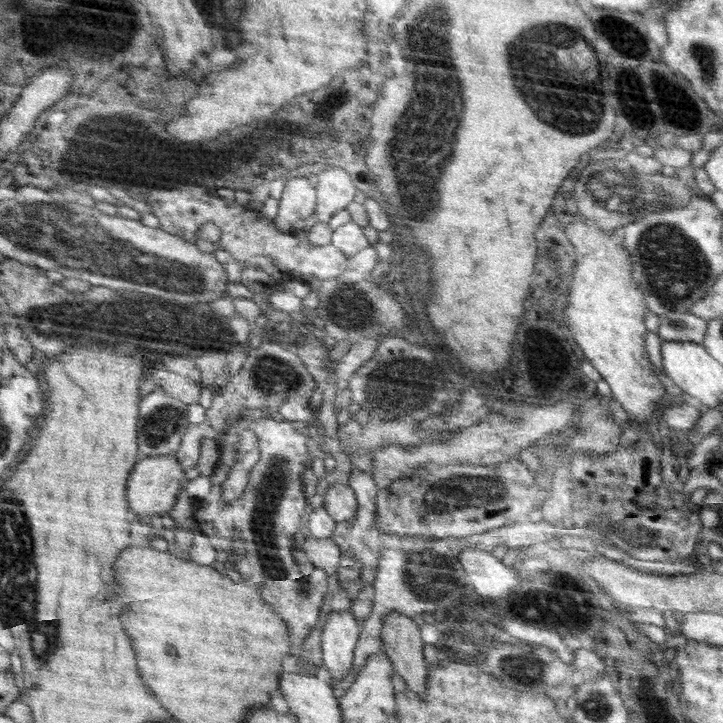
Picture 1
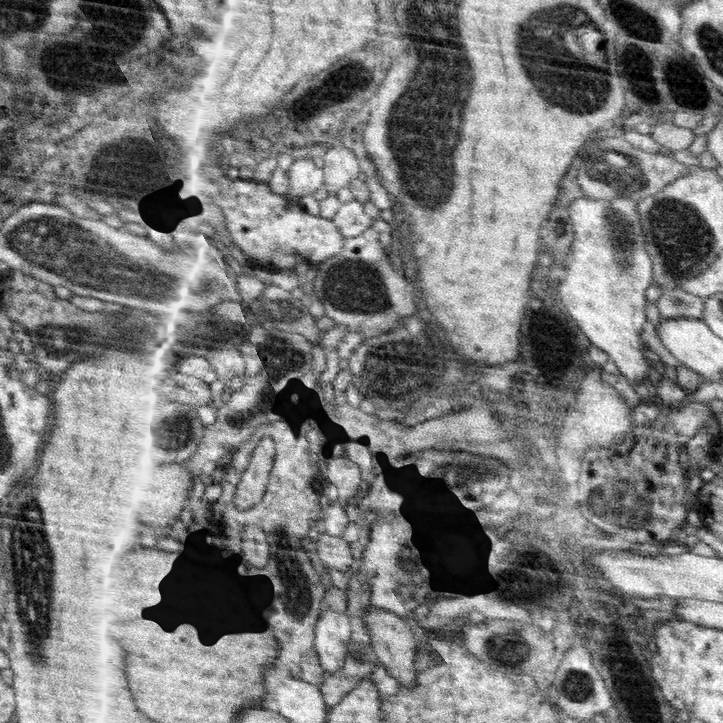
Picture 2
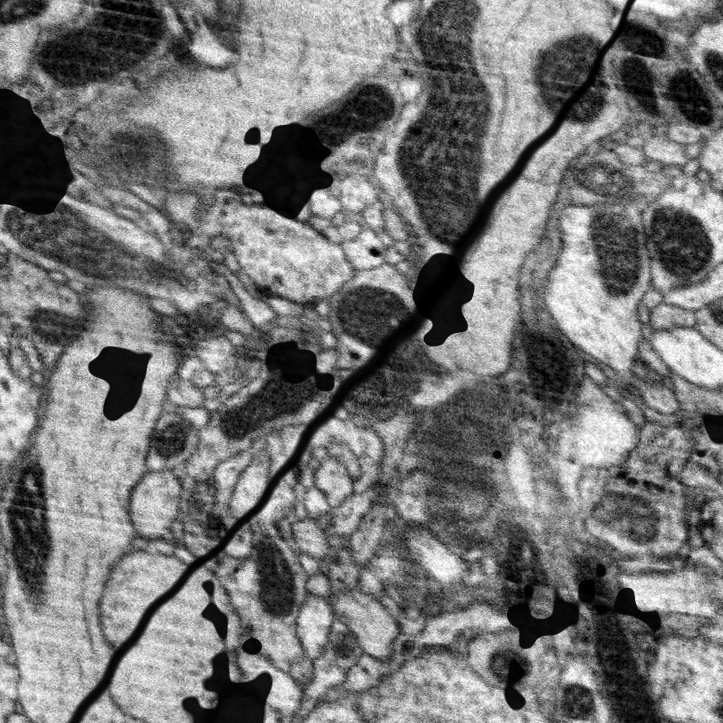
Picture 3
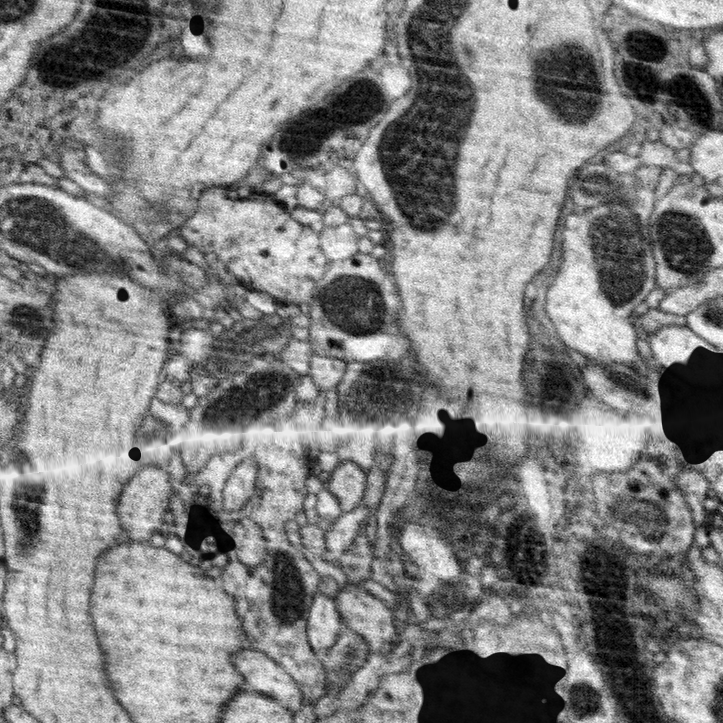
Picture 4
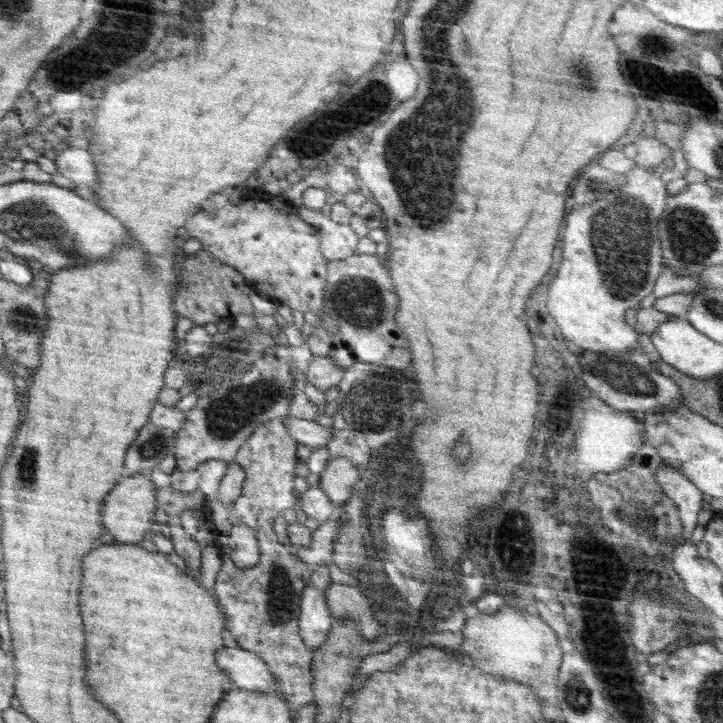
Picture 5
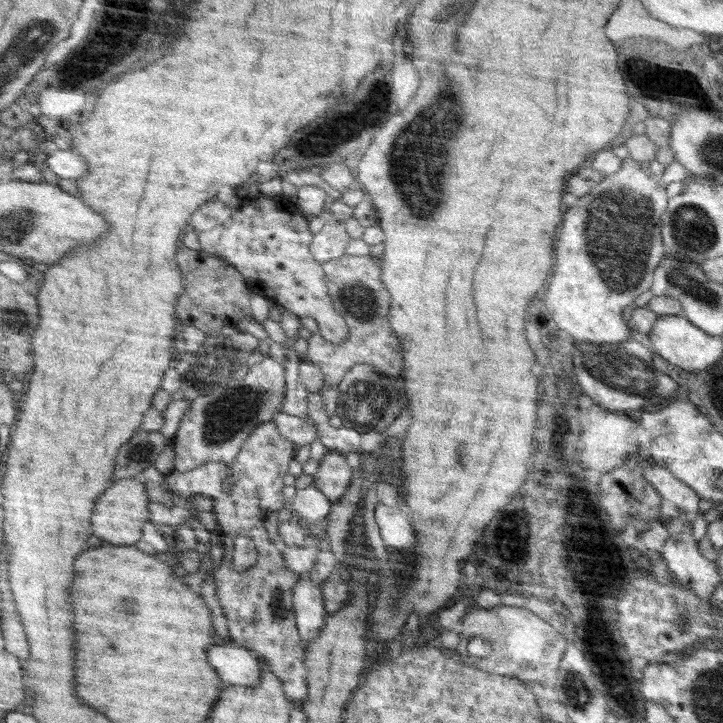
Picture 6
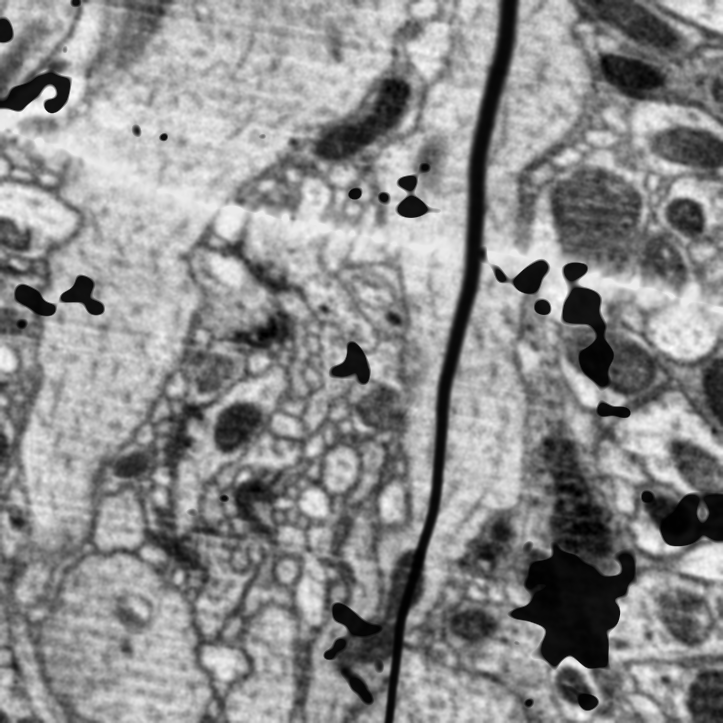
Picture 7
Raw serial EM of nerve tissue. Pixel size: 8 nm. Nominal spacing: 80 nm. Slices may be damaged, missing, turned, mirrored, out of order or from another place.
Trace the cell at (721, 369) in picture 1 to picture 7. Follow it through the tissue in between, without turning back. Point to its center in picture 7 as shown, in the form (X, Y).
(679, 334)

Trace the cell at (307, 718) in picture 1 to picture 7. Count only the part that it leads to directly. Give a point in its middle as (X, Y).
(225, 663)

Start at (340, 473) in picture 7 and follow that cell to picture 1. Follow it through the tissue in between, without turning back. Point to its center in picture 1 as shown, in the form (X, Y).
(341, 503)

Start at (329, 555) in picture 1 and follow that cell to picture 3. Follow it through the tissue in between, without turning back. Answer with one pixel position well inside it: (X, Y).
(309, 535)

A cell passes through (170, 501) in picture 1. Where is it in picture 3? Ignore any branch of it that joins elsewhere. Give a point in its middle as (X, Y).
(155, 504)

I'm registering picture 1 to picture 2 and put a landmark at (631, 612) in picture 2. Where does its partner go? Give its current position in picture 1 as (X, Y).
(647, 629)

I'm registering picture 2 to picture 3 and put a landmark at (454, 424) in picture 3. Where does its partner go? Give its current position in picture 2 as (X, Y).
(463, 416)

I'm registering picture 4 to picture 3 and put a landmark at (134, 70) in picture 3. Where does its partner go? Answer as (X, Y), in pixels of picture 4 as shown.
(124, 68)

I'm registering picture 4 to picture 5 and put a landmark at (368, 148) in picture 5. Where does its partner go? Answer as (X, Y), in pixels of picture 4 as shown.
(362, 149)

